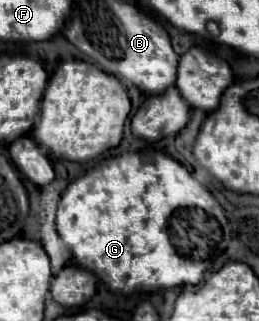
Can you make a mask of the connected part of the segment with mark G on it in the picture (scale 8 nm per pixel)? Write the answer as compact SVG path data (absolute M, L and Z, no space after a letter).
M131 151L119 157L106 159L79 179L71 181L61 195L55 223L59 237L71 249L77 263L95 273L111 291L129 293L139 290L148 293L156 291L156 287L177 287L185 283L197 285L207 269L203 261L193 261L193 259L209 259L207 251L203 253L193 251L193 243L181 239L179 233L177 233L177 245L171 245L169 241L167 221L171 219L169 215L179 207L201 207L205 213L213 215L219 221L223 231L229 231L229 221L225 219L225 213L217 203L217 199L205 187L201 187L179 161L175 161L167 153Z

